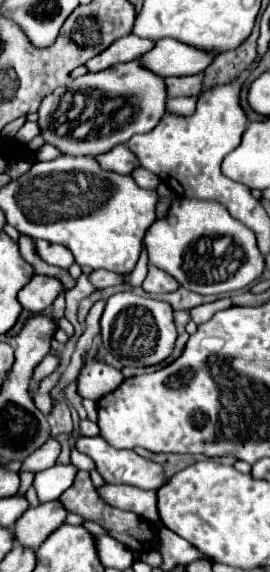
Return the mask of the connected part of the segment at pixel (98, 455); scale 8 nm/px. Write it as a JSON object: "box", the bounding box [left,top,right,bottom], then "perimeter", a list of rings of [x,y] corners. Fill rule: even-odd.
{"box":[75,437,165,489],"perimeter":[[[77,437],[75,449],[95,461],[105,483],[127,483],[141,489],[159,489],[165,483],[157,463],[145,461],[135,451],[115,449],[101,437]]]}

